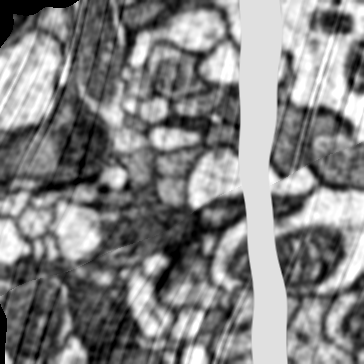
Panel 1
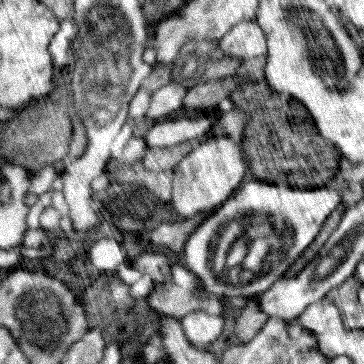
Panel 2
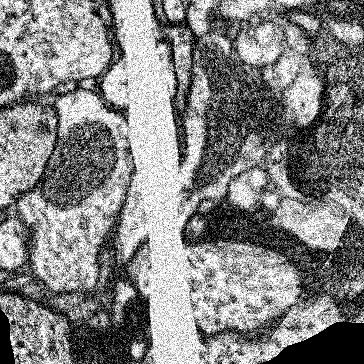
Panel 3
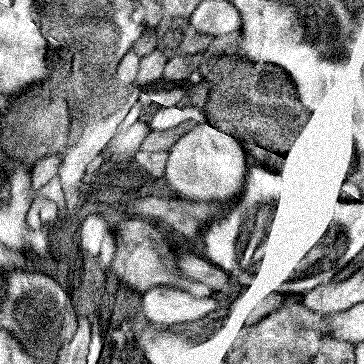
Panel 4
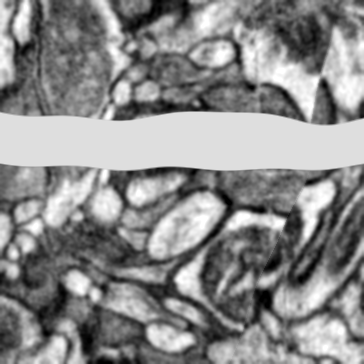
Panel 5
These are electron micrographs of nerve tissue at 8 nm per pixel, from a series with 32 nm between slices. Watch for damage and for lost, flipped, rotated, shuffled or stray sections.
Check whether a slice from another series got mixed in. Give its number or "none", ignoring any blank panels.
3

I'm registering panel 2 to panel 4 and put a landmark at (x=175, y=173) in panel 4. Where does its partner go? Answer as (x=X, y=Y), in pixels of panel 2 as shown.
(x=178, y=195)

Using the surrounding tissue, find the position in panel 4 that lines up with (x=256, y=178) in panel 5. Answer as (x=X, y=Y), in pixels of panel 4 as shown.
(x=240, y=100)

